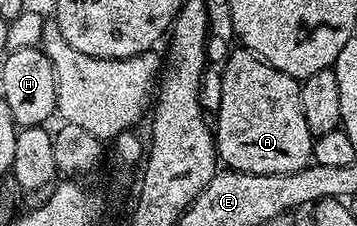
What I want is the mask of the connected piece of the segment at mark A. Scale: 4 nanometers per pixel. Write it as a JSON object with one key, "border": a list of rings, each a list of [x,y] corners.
{"border":[[[245,48],[231,49],[222,73],[224,92],[216,112],[218,157],[241,174],[287,174],[311,165],[316,135],[304,120],[299,79],[288,76]]]}

